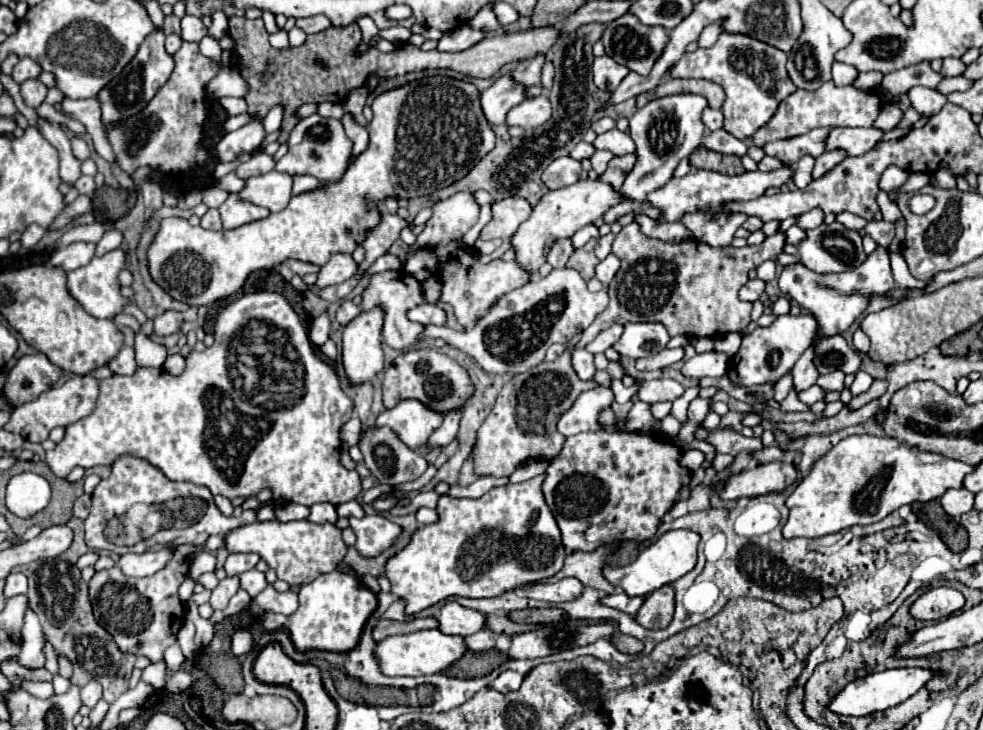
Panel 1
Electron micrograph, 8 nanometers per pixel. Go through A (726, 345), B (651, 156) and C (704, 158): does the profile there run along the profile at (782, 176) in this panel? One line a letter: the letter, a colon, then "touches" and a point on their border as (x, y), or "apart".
A: apart
B: touches (657, 188)
C: touches (719, 172)

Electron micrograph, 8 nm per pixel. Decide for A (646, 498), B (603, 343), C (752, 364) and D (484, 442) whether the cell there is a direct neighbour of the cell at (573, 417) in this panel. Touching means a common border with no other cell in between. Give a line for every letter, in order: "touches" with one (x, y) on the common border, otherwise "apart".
A: touches (583, 431)
B: apart
C: apart
D: touches (569, 409)

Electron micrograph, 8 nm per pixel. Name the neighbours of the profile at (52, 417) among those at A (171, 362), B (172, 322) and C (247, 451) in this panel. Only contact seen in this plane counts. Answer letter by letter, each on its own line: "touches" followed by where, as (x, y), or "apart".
A: apart
B: apart
C: touches (93, 408)

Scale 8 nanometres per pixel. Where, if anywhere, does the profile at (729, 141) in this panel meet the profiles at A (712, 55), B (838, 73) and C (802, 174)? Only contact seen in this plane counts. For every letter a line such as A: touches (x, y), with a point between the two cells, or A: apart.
A: touches (734, 135)
B: apart
C: apart

